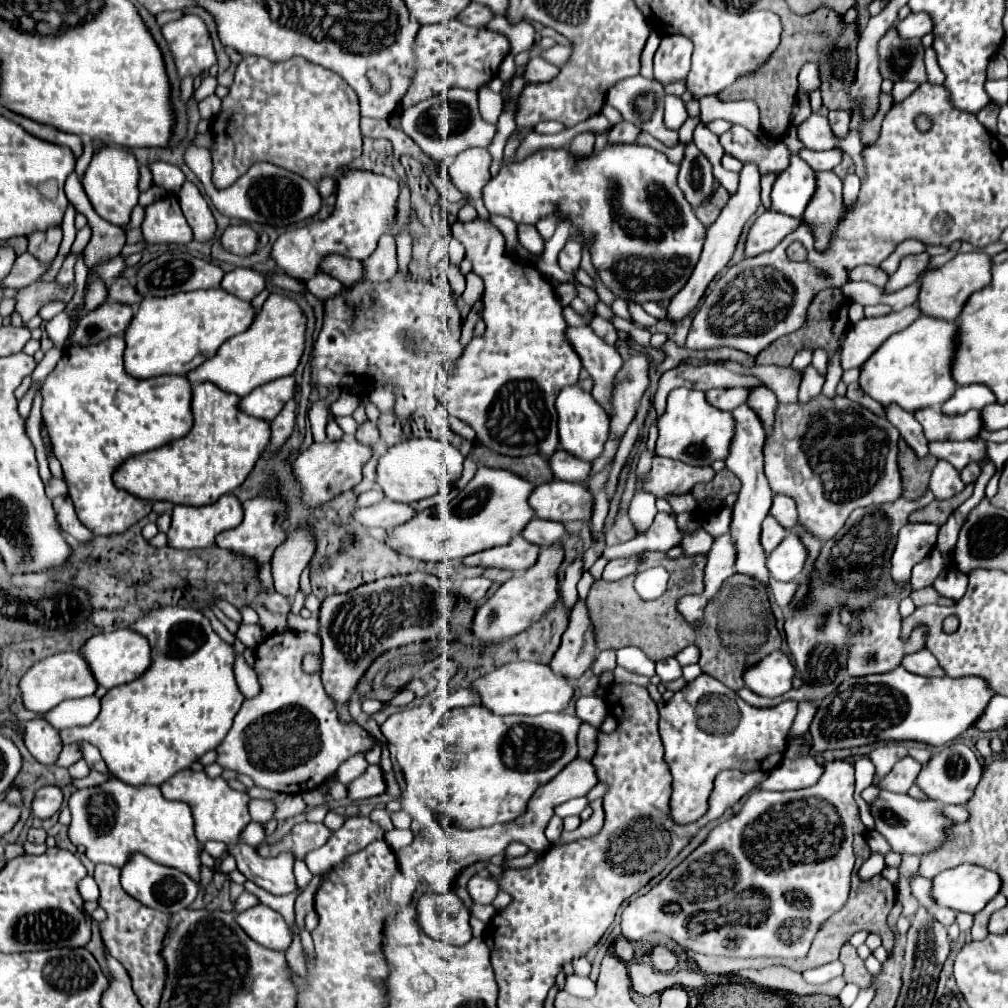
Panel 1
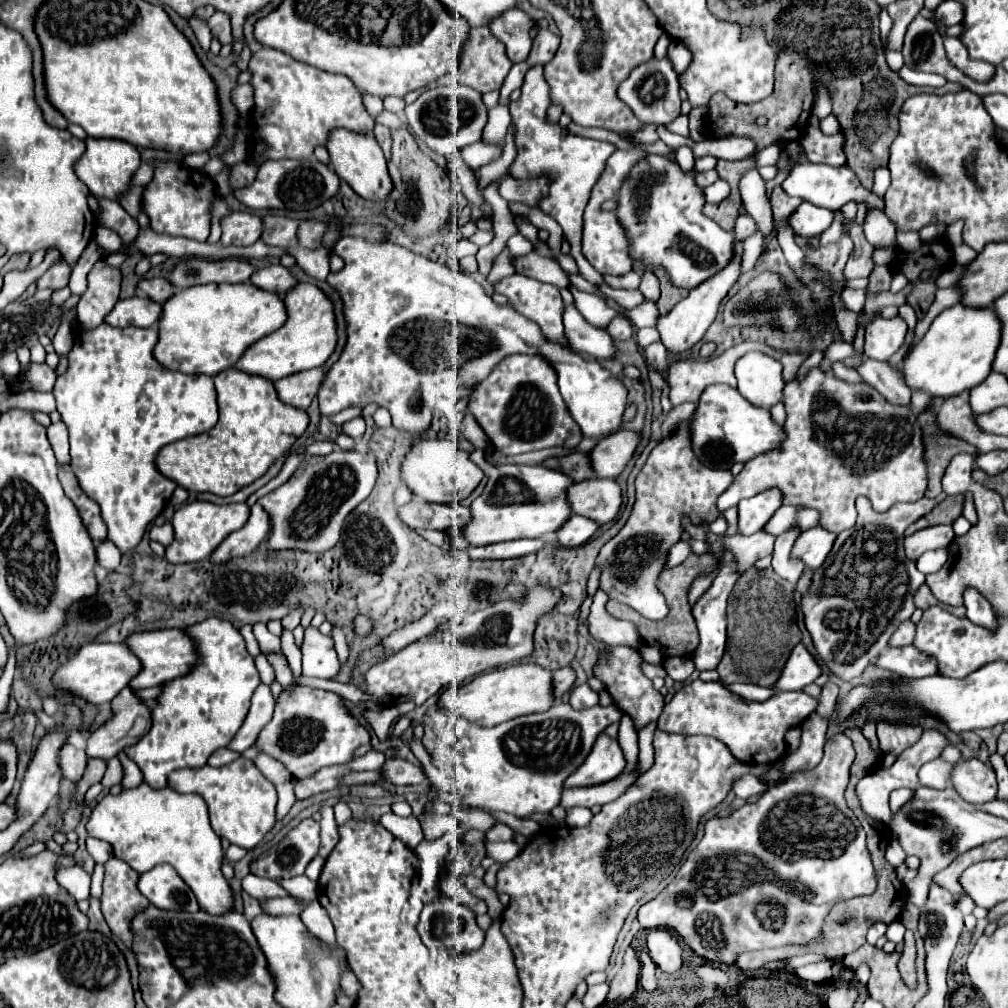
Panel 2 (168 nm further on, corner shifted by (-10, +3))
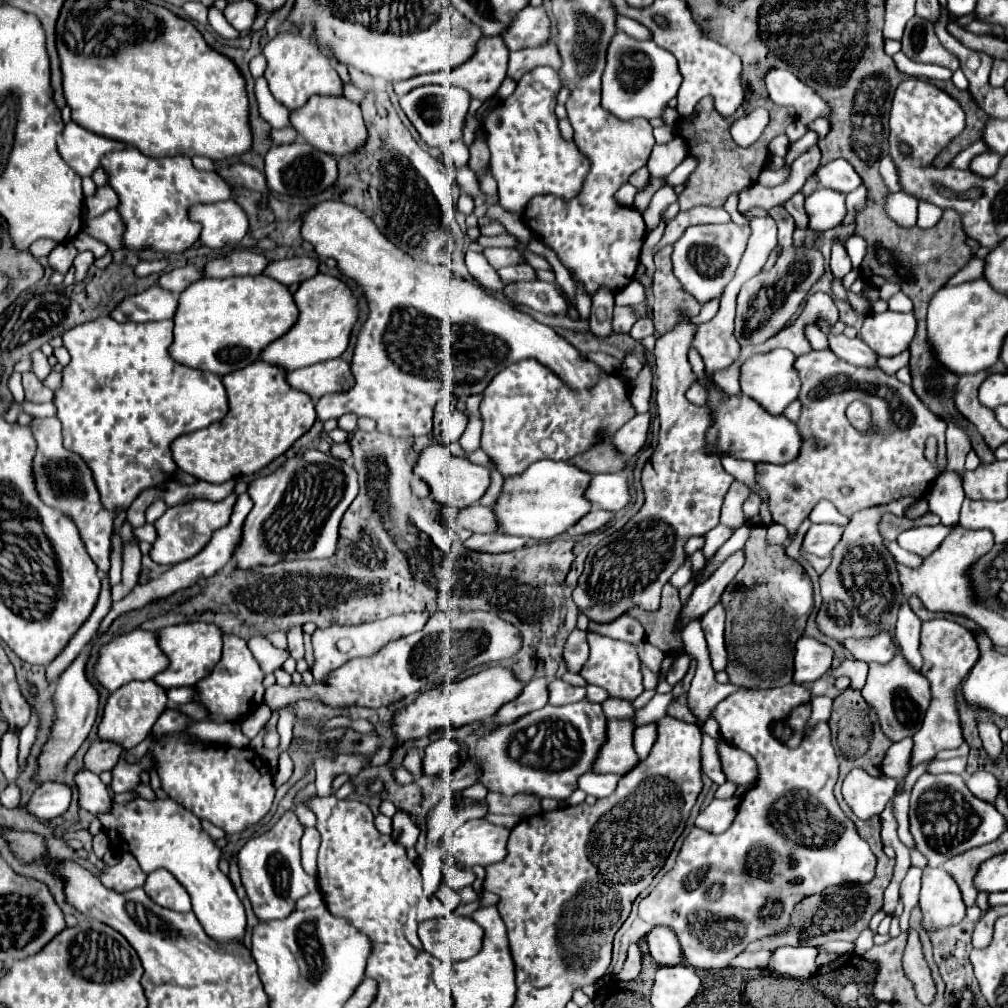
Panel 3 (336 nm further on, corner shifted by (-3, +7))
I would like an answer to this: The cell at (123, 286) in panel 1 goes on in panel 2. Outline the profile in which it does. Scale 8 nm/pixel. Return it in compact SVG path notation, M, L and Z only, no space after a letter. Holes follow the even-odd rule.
M142 279L138 283L138 293L144 293L146 297L150 297L156 303L164 303L170 295L172 295L172 285L166 279Z

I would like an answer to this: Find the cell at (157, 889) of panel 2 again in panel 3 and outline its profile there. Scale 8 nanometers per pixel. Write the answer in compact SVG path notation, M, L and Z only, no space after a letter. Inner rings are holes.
M159 869L159 871L153 871L149 873L147 877L147 883L143 887L149 897L161 905L161 907L167 907L167 909L173 909L173 911L191 911L191 899L189 899L189 893L185 891L185 887L165 869Z

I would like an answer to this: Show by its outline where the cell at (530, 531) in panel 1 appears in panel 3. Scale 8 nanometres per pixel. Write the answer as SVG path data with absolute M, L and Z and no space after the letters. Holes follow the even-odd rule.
M595 507L595 509L591 509L575 527L573 527L573 531L575 533L593 533L593 531L597 531L597 529L601 529L603 525L607 525L609 521L611 521L611 517L613 517L613 513L611 511L603 511L603 509L599 509L599 507Z

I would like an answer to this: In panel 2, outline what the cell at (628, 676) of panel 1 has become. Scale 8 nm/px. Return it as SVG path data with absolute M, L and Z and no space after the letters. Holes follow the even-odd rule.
M643 662L641 668L645 676L651 680L656 677L666 677L666 671L662 665L652 665L650 663Z

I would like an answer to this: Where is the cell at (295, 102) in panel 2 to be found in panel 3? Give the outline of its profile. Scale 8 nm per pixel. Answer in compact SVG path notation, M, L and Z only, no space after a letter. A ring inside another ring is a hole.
M277 33L263 49L263 55L267 57L267 69L265 79L269 83L269 89L273 97L285 105L289 111L299 109L305 105L305 101L311 95L341 95L343 93L343 81L333 69L329 57L317 47L317 41L313 37L305 37L301 33Z

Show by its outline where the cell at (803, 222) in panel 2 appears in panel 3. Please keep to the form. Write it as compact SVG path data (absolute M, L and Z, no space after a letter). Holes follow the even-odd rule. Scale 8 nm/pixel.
M819 187L805 199L805 211L809 213L809 227L815 231L827 231L845 219L845 195L833 189Z

